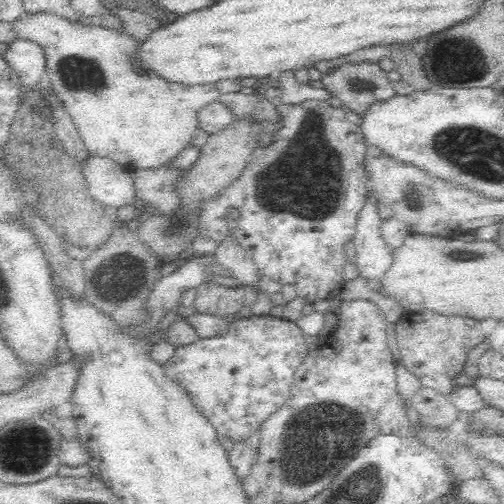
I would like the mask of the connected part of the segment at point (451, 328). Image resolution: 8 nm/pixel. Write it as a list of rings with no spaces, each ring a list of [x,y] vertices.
[[[420,308],[416,311],[402,312],[395,322],[395,333],[399,344],[401,358],[406,368],[417,374],[423,387],[433,388],[446,395],[457,388],[454,380],[468,372],[466,358],[472,348],[486,340],[490,323],[486,320],[474,320],[464,316],[444,316],[436,314],[432,308]]]

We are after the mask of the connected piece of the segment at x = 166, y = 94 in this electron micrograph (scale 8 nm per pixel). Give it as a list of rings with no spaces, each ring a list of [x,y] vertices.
[[[38,13],[35,15],[22,15],[22,18],[12,22],[14,30],[17,35],[22,38],[29,38],[35,40],[38,44],[44,47],[46,53],[46,70],[45,70],[45,84],[53,93],[57,93],[58,98],[64,104],[64,109],[71,117],[77,132],[82,136],[86,149],[93,155],[93,157],[106,158],[112,162],[116,162],[122,166],[132,165],[134,168],[153,169],[164,165],[170,165],[178,156],[184,151],[184,148],[191,146],[192,136],[197,128],[200,128],[199,112],[208,106],[211,102],[219,100],[221,92],[214,84],[180,84],[180,82],[170,82],[167,78],[162,78],[160,74],[156,74],[154,70],[140,68],[140,48],[142,42],[138,42],[134,36],[126,34],[123,30],[112,30],[107,22],[84,22],[84,21],[71,21],[68,19],[60,18],[56,15],[48,13]]]

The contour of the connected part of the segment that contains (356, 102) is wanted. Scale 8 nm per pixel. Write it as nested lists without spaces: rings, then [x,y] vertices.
[[[379,62],[334,64],[330,72],[323,74],[323,87],[340,98],[344,108],[363,116],[372,104],[397,93],[386,73]]]

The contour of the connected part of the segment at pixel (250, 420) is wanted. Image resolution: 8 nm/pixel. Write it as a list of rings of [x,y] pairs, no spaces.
[[[268,314],[251,315],[235,320],[223,335],[200,337],[190,344],[175,346],[172,357],[162,365],[162,369],[169,379],[182,387],[192,405],[215,426],[220,438],[238,442],[255,436],[260,424],[285,404],[291,394],[296,369],[312,351],[297,321]]]

